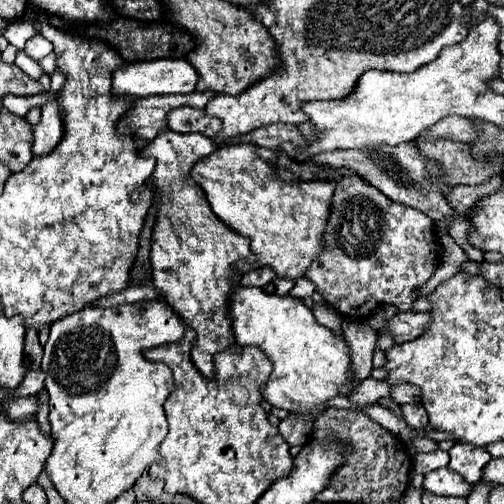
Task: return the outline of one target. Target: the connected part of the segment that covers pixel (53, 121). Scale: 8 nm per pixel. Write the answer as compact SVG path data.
M48 102L42 108L42 120L38 122L38 126L34 128L34 140L32 140L32 154L38 156L46 156L54 150L54 146L60 142L62 138L62 118L60 118L60 108L54 102Z

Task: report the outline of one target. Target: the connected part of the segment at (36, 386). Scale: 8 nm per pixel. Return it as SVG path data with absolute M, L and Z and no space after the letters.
M30 370L24 376L24 380L22 380L20 388L16 390L16 394L24 394L24 396L28 396L28 394L40 394L44 390L44 378L46 376L44 376L42 370Z

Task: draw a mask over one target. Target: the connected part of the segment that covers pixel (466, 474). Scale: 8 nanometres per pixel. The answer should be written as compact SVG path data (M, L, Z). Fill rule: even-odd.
M456 442L454 448L450 450L448 468L460 474L466 482L478 484L482 480L482 468L488 464L490 458L492 456L486 452L486 448Z

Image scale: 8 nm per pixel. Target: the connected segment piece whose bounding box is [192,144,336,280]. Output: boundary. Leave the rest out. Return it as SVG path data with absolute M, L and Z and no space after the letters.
M230 144L230 146L218 148L216 152L212 152L210 156L206 156L204 160L200 160L200 162L194 166L192 178L194 178L194 180L202 186L202 190L206 192L206 198L208 198L214 214L216 214L230 230L234 230L234 232L240 234L240 236L248 236L248 238L252 240L252 264L250 264L250 260L242 260L242 262L236 264L236 268L238 268L242 274L246 274L246 272L250 272L250 270L258 270L258 268L262 268L262 266L270 266L278 276L296 280L296 278L302 278L302 276L306 274L306 270L310 268L312 260L322 252L322 234L324 234L326 224L328 224L328 214L330 214L330 208L332 208L332 196L334 196L336 182L332 182L332 180L306 180L306 182L288 184L288 182L284 182L284 180L276 174L276 168L274 168L274 166L270 166L266 160L262 160L262 158L256 154L256 150L258 150L256 144Z

